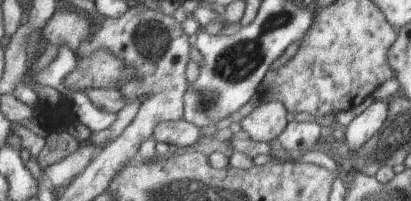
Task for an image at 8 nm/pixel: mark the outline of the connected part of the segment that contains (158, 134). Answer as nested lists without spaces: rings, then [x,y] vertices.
[[[183,119],[177,121],[159,122],[153,129],[153,138],[157,143],[167,143],[168,145],[177,145],[180,150],[197,143],[201,137],[199,127],[191,125]]]

